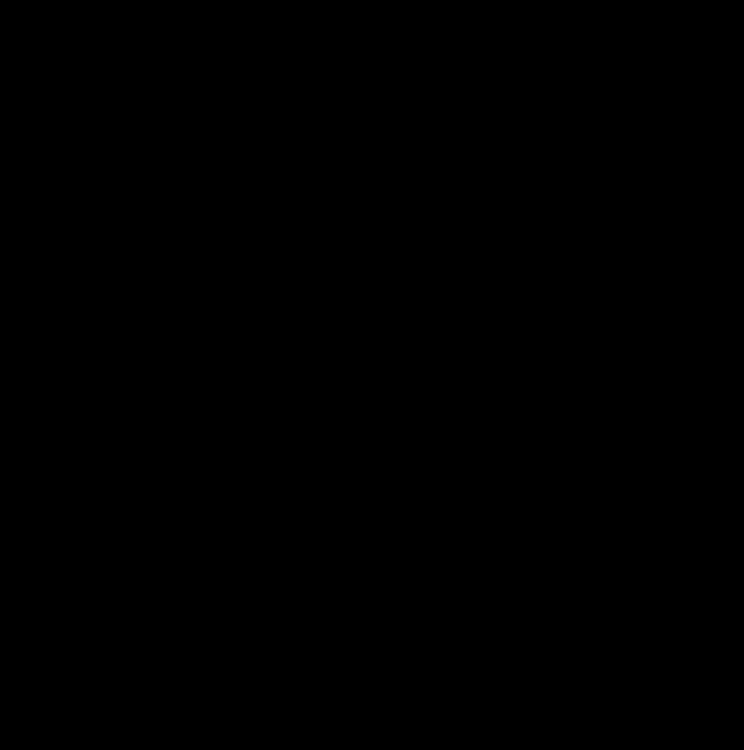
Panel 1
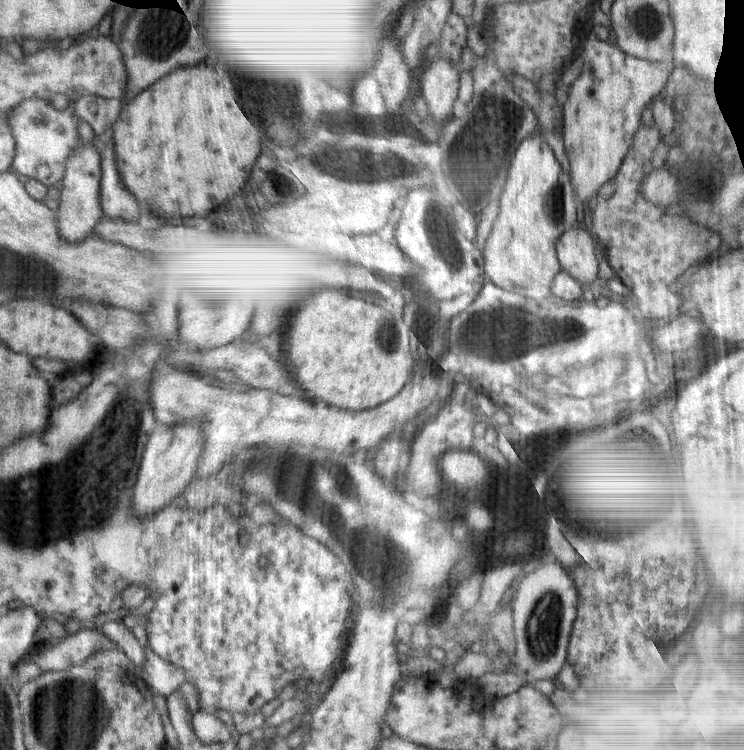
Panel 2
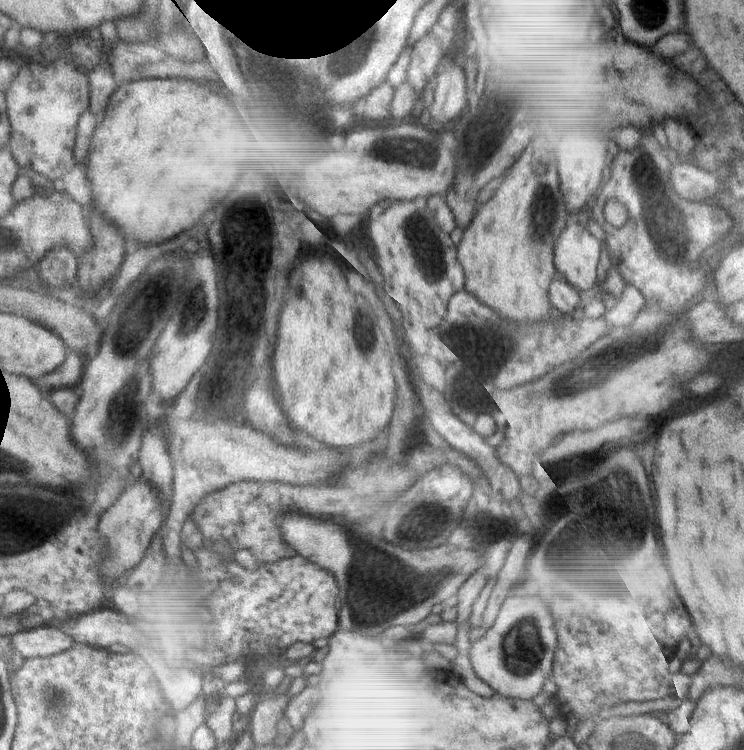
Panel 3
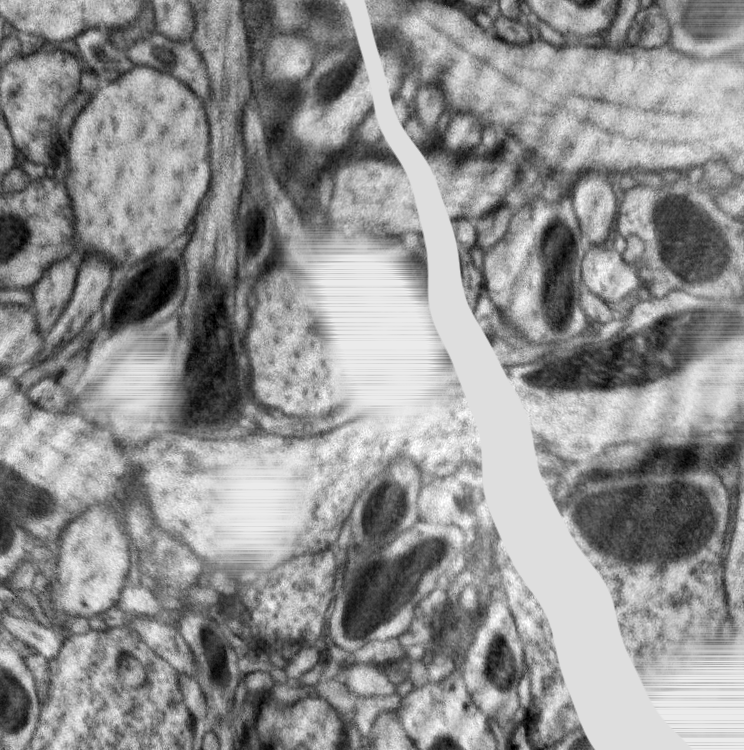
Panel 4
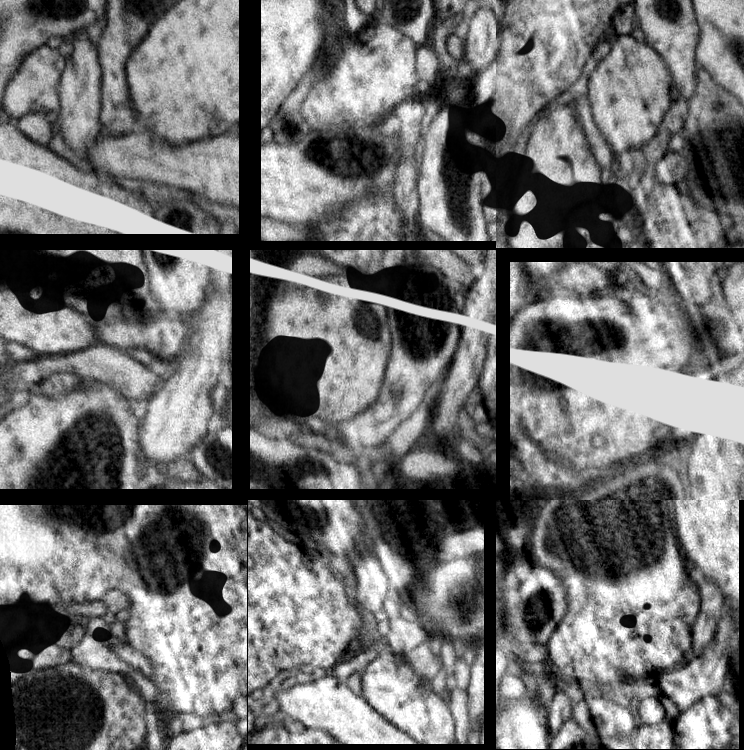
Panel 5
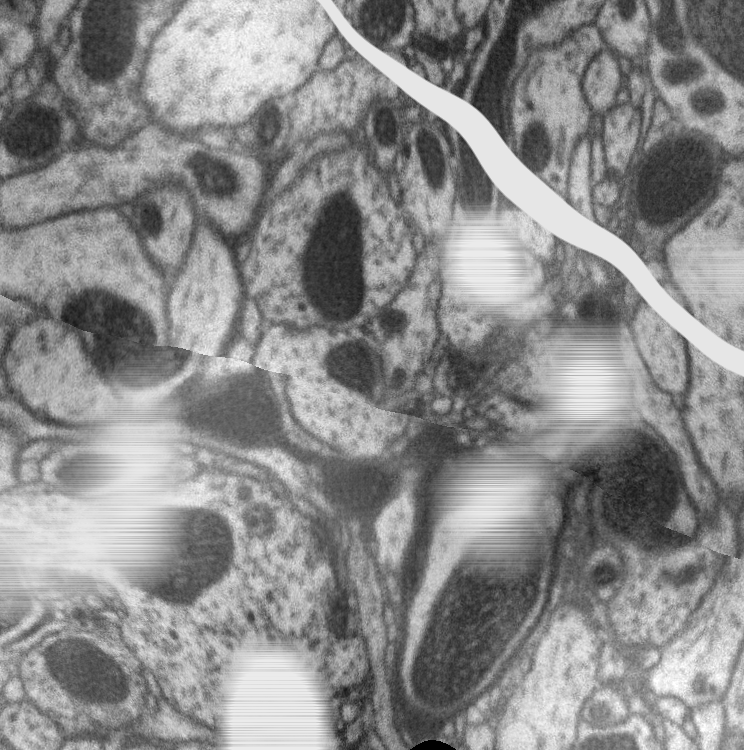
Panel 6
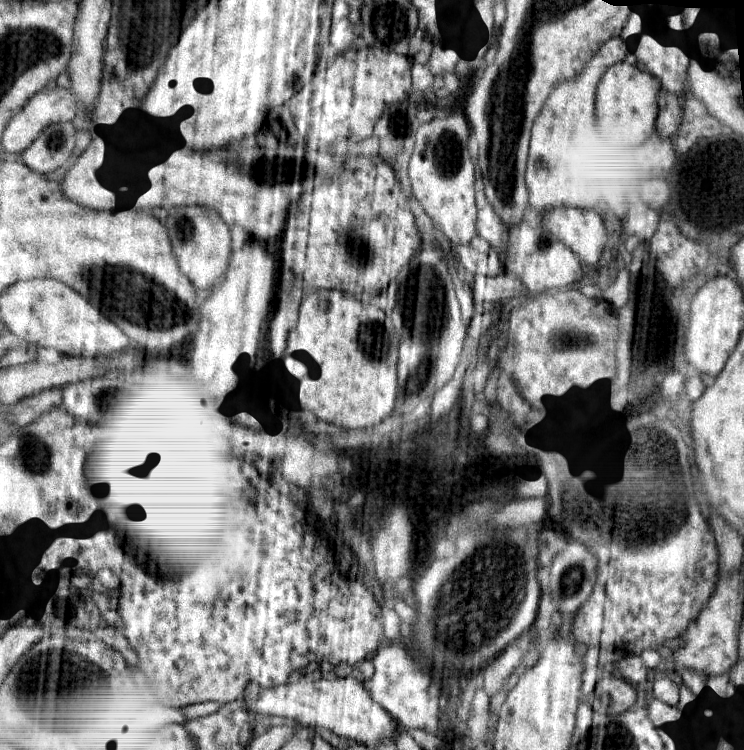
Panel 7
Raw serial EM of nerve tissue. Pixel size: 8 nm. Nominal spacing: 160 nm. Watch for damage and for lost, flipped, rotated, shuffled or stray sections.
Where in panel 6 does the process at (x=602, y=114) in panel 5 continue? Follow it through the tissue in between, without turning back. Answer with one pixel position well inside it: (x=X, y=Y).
(x=602, y=80)

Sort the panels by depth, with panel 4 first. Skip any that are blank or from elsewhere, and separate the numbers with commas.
4, 3, 2, 5, 7, 6

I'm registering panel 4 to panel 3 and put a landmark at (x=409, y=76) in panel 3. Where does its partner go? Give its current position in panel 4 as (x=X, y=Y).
(x=434, y=84)

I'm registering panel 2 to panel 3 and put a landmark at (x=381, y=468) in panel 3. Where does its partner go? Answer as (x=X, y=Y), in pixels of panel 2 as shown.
(x=381, y=427)

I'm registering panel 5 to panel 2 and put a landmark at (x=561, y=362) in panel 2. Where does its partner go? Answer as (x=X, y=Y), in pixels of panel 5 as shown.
(x=575, y=405)

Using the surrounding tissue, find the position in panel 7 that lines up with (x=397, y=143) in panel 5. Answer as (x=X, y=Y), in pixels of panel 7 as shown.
(x=382, y=159)

